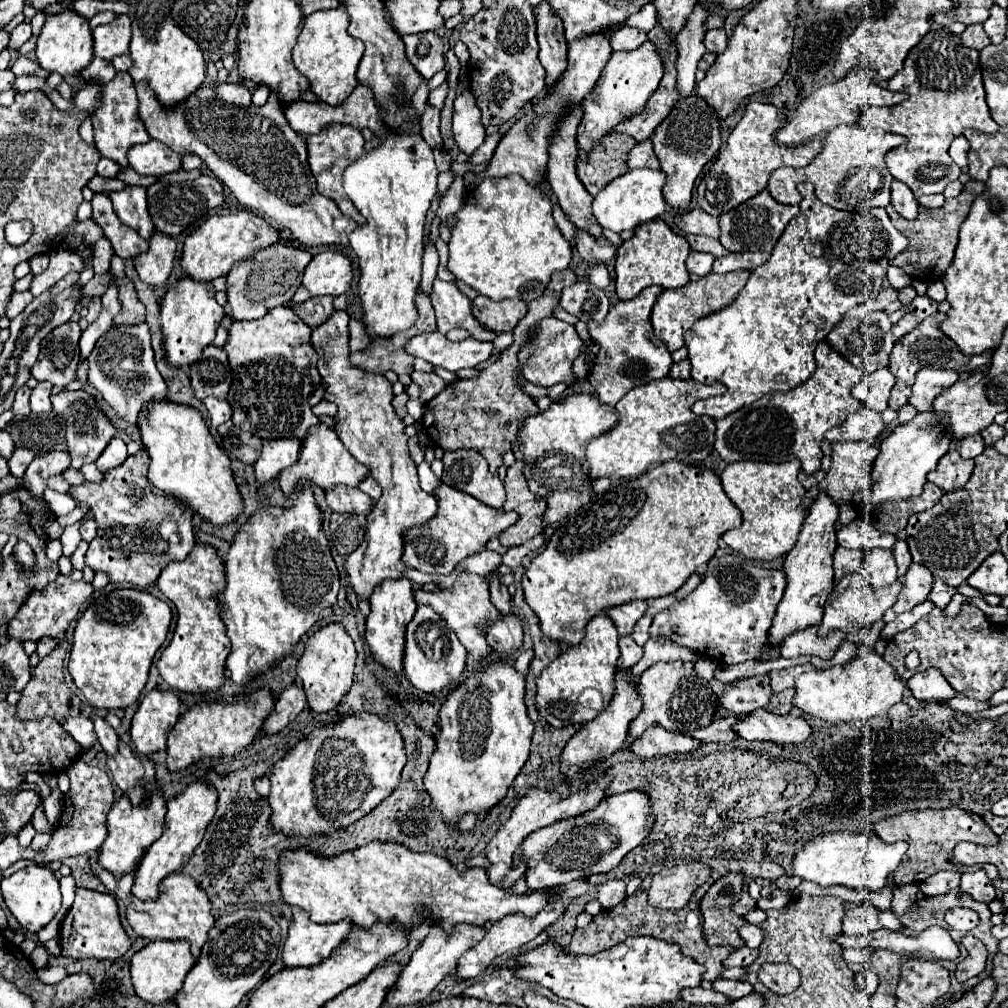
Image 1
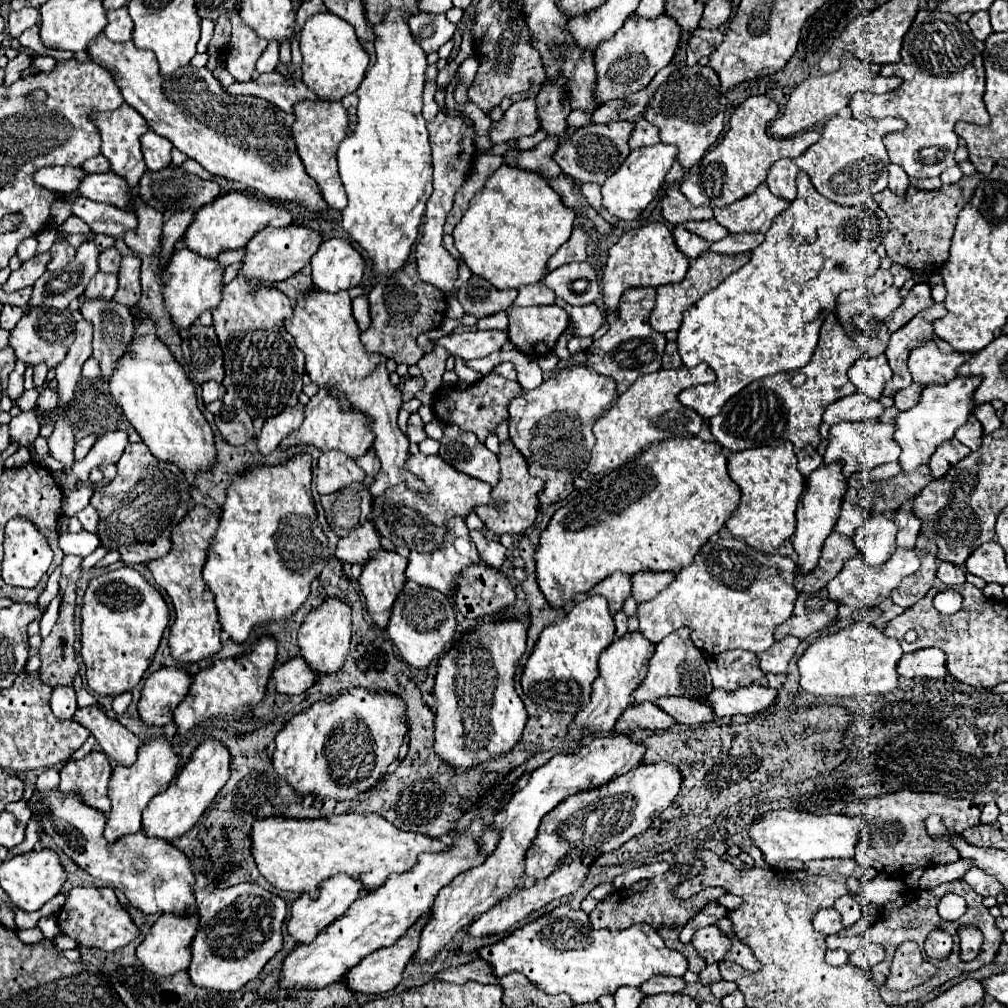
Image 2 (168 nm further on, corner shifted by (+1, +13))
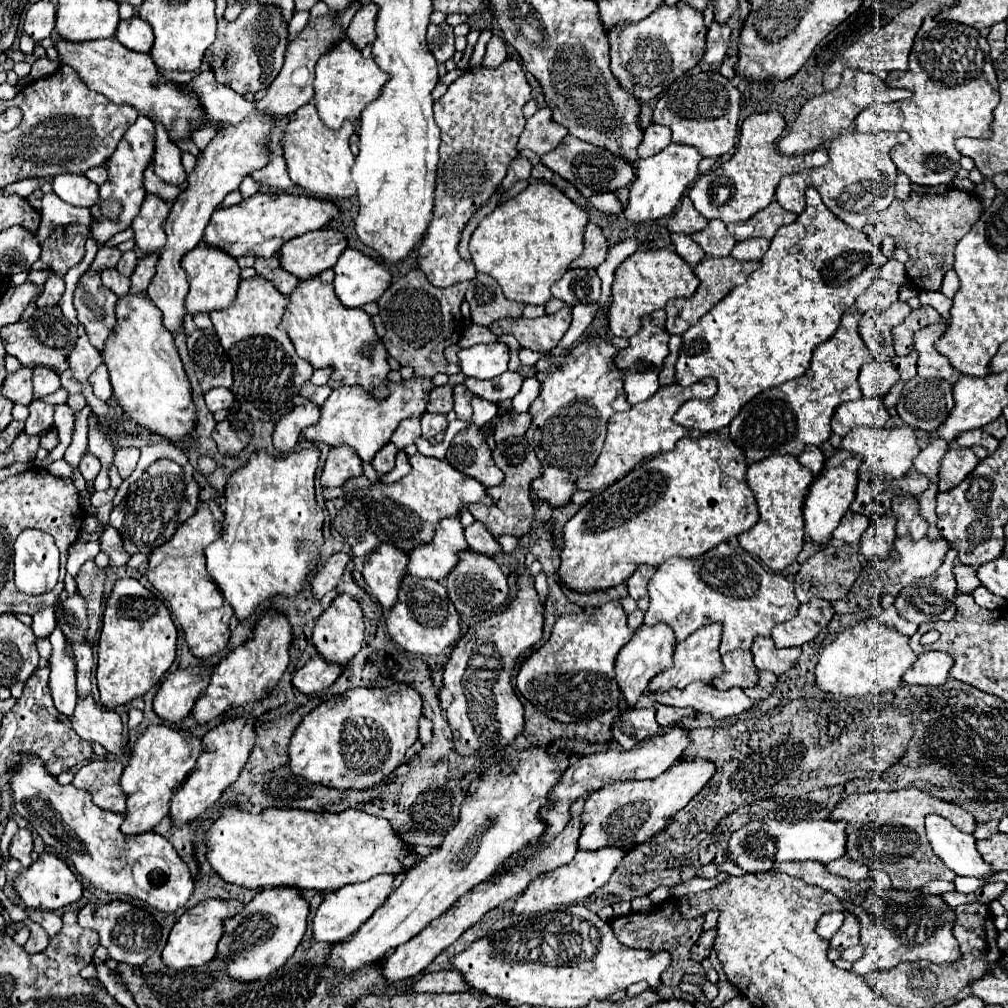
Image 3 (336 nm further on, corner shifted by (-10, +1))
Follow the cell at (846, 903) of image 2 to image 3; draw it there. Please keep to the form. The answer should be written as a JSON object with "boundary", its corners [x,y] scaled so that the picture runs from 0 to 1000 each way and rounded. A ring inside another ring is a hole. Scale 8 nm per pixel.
{"boundary":[[[838,906],[838,916],[826,928],[822,938],[830,939],[830,941],[840,941],[840,939],[850,938],[850,936],[852,936],[852,912],[846,906]]]}

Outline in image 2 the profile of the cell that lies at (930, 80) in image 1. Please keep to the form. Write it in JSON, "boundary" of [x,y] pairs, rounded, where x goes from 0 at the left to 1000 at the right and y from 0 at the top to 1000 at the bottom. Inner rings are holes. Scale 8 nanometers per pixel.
{"boundary":[[[913,9],[897,35],[895,59],[889,64],[877,64],[873,74],[891,74],[895,84],[879,94],[849,92],[843,98],[847,116],[891,116],[899,120],[897,130],[881,132],[877,144],[885,162],[893,164],[901,176],[919,178],[931,176],[937,168],[948,164],[946,150],[950,134],[946,132],[948,120],[968,124],[982,122],[974,94],[976,94],[976,43],[966,39],[960,23],[954,23],[944,13]]]}

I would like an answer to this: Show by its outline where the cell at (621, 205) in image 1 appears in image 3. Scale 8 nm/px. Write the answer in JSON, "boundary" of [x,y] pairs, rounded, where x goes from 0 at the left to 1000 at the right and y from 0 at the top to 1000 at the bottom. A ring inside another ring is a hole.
{"boundary":[[[666,142],[662,148],[658,148],[648,156],[632,160],[632,166],[630,166],[632,176],[626,182],[624,201],[618,209],[618,215],[632,223],[632,221],[640,221],[640,219],[648,219],[664,213],[672,205],[682,184],[691,176],[693,160],[695,160],[695,154],[689,146],[672,144],[672,142]]]}

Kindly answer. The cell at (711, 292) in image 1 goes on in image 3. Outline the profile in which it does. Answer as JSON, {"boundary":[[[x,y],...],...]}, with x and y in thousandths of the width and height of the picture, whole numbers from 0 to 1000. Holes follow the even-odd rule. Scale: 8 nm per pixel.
{"boundary":[[[725,253],[723,255],[701,255],[697,257],[688,269],[689,273],[695,277],[691,289],[688,295],[684,297],[666,297],[662,303],[660,303],[660,309],[662,309],[662,330],[664,332],[678,332],[680,328],[684,328],[684,324],[688,324],[709,301],[713,301],[727,285],[735,283],[749,267],[753,265],[753,261],[737,261],[737,259],[731,259],[727,257]]]}

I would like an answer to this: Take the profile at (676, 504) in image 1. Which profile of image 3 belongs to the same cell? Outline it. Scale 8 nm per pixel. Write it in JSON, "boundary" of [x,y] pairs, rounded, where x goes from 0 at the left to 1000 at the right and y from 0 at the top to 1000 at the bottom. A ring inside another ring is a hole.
{"boundary":[[[705,430],[691,436],[680,434],[672,438],[668,447],[656,449],[628,465],[622,473],[590,491],[561,519],[559,543],[555,549],[557,563],[553,566],[557,580],[572,588],[600,586],[620,578],[632,561],[652,563],[666,553],[693,553],[707,545],[711,539],[723,537],[725,533],[745,525],[753,515],[753,507],[747,487],[741,483],[739,467],[739,451],[719,432]]]}

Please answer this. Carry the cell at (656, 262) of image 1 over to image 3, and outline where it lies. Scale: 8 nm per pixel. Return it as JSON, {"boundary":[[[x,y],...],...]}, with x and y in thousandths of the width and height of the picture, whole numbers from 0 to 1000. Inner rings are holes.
{"boundary":[[[644,247],[632,249],[622,255],[610,269],[610,281],[606,289],[604,305],[604,328],[612,334],[626,334],[634,328],[634,314],[656,307],[664,297],[686,295],[693,283],[688,265],[682,263],[670,249],[664,247]]]}

